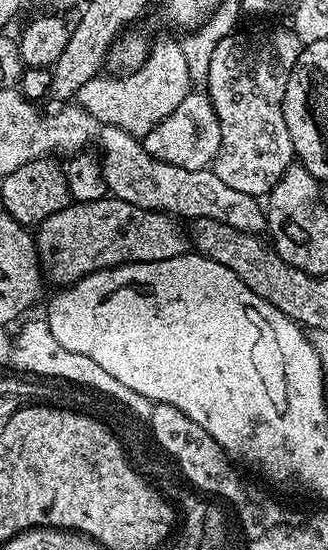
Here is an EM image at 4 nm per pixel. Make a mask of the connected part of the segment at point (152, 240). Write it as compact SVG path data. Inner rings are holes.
M112 196L89 203L73 202L55 212L55 216L47 216L47 220L43 220L41 225L36 227L37 257L44 273L61 282L57 284L72 284L89 274L123 266L127 262L158 262L179 257L187 250L187 234L186 231L185 234L181 231L180 225L182 226L182 223L176 217L160 210L144 210Z

